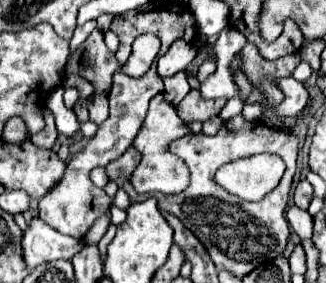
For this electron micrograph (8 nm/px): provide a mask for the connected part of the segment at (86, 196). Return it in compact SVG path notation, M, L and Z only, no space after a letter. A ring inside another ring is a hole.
M157 59L141 78L127 78L125 74L115 74L113 88L109 94L109 118L99 126L97 134L91 140L87 140L87 144L79 152L71 156L63 180L47 196L39 200L39 216L51 228L55 228L61 234L83 240L93 222L107 212L113 200L103 190L91 184L89 172L97 166L107 166L109 162L117 160L127 148L133 146L133 140L147 116L151 98L162 93L163 89L163 80L157 76Z

